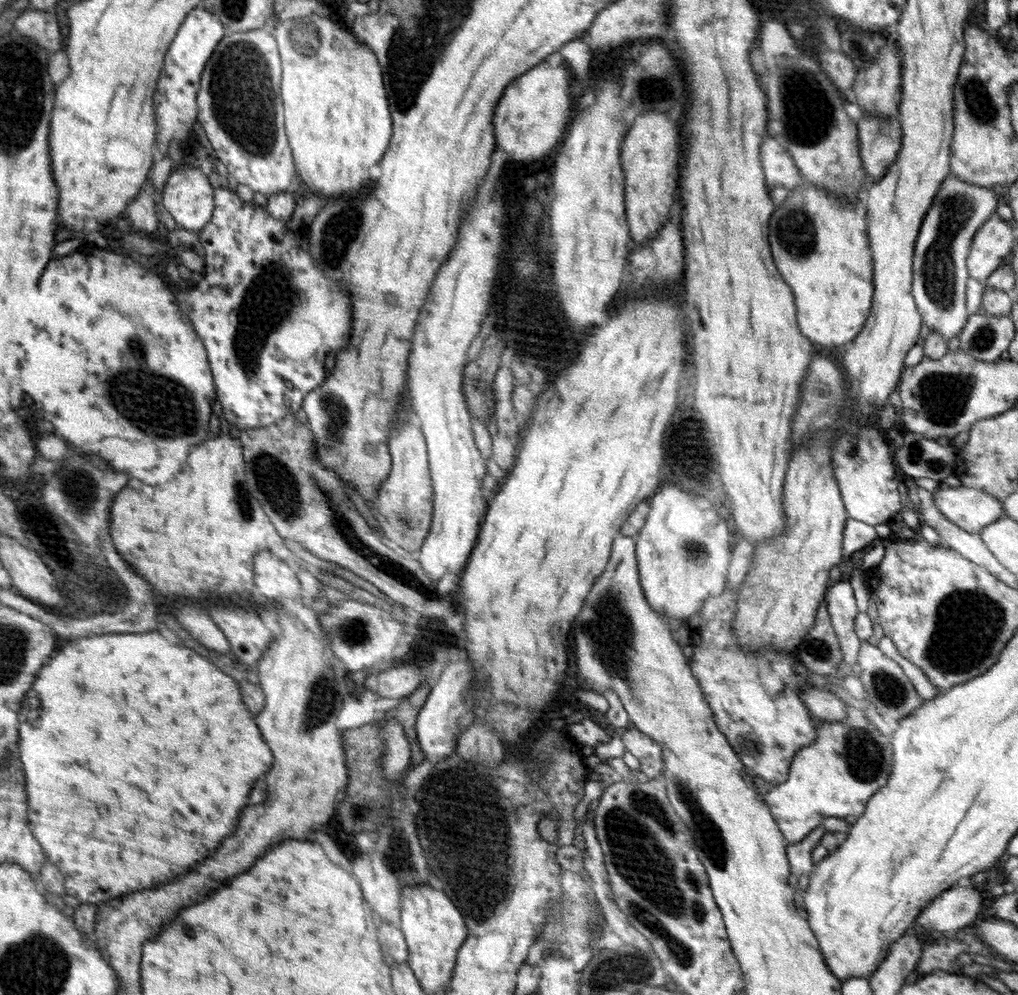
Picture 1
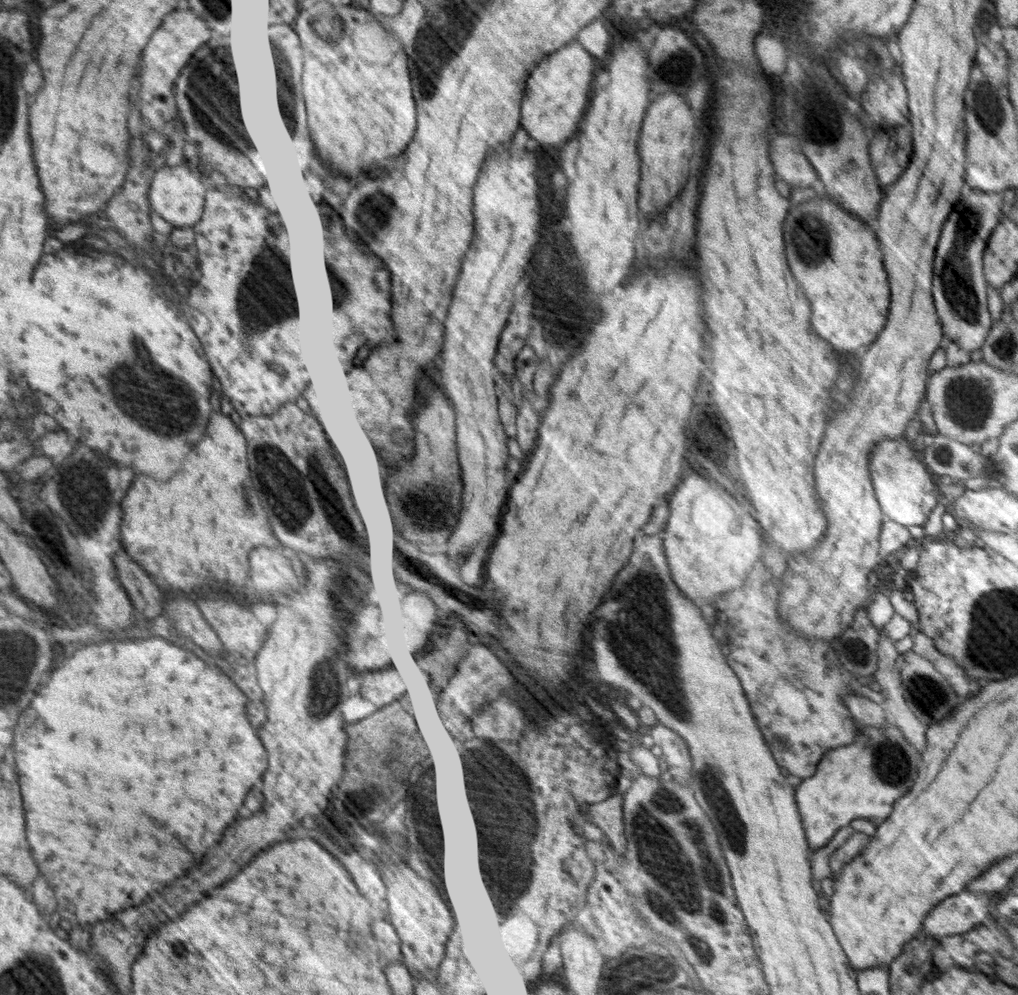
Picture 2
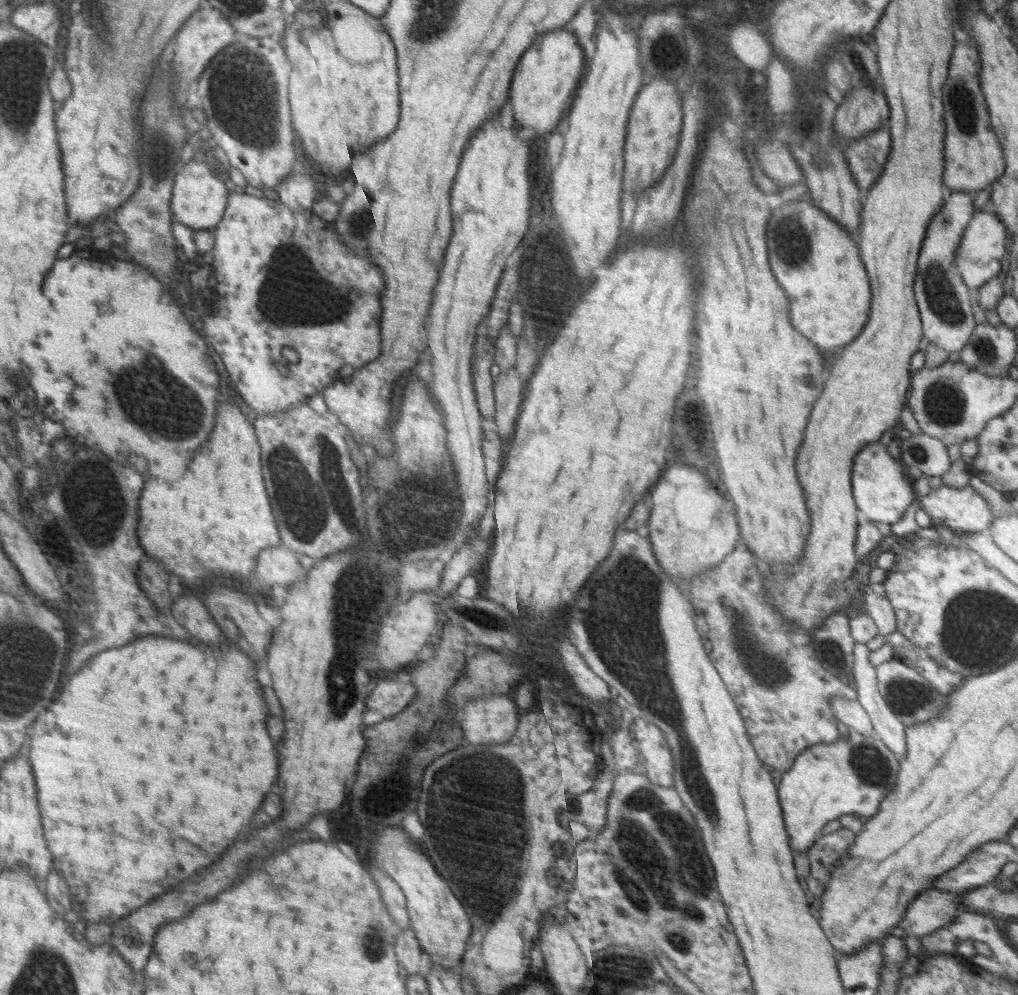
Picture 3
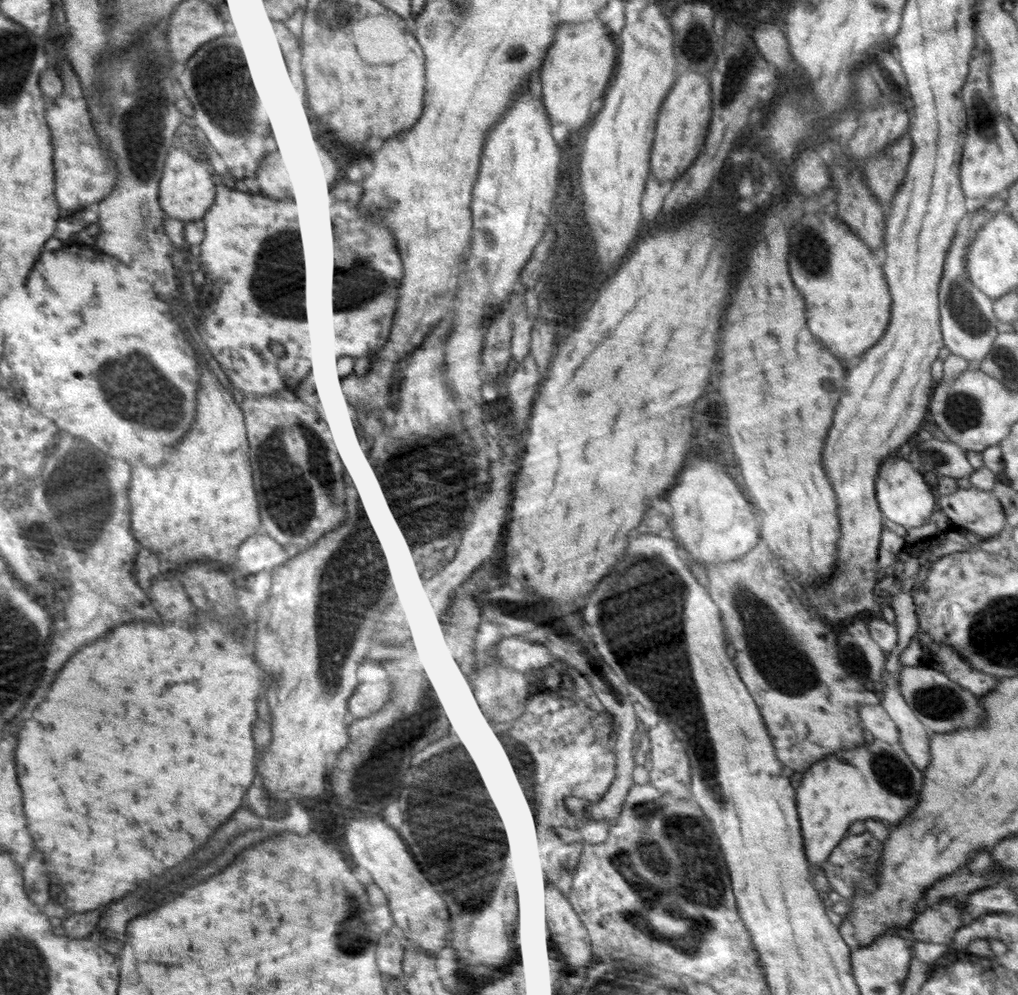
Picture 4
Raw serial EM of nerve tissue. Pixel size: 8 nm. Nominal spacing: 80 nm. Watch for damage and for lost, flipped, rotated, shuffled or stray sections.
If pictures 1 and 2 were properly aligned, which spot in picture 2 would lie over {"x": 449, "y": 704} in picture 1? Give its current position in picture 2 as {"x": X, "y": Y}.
{"x": 466, "y": 698}

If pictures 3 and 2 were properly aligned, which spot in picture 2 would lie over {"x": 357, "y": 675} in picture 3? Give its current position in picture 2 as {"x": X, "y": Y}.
{"x": 346, "y": 668}

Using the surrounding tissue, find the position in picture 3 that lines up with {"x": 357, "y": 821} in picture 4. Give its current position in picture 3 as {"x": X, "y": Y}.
{"x": 378, "y": 824}

